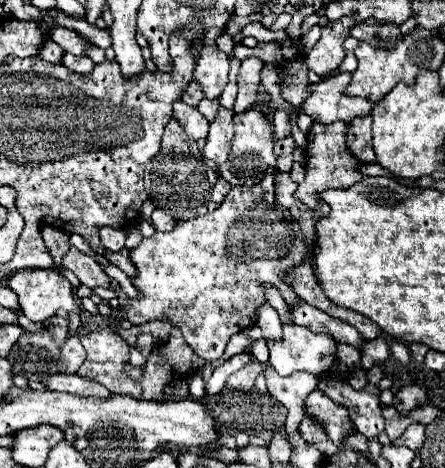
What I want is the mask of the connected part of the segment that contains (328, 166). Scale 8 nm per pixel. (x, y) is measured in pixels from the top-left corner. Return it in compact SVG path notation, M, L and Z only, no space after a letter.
M314 122L310 128L310 134L308 134L306 160L308 160L306 178L298 186L294 196L302 204L306 204L312 212L328 212L330 210L328 204L320 200L320 196L318 196L320 192L324 192L328 188L348 188L364 178L364 174L356 168L358 160L346 148L346 124L344 122L336 122L336 124L328 124L328 126Z

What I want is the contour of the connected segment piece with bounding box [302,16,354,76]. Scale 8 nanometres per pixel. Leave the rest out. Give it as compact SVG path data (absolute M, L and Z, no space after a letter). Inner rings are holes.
M348 16L340 18L338 22L328 22L322 28L322 38L318 40L318 44L310 52L302 54L302 60L306 60L308 68L320 76L338 68L346 56L342 44L348 38L348 32L352 26L354 26L354 20Z

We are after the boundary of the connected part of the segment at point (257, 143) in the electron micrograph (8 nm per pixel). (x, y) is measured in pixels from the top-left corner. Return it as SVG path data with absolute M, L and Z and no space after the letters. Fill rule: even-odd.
M248 108L248 112L234 114L234 138L230 142L230 156L224 164L218 166L218 174L232 186L252 186L258 184L268 168L274 168L276 156L272 152L274 136L272 136L272 124L268 116L258 108Z

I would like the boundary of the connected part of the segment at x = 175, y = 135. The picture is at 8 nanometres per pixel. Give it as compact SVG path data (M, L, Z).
M172 118L164 130L160 154L154 156L144 174L148 198L154 202L156 208L168 212L168 216L172 216L174 220L190 220L196 216L204 216L212 200L212 186L216 178L216 166L206 164L198 144L190 136L186 136L184 128L180 128L180 124Z

